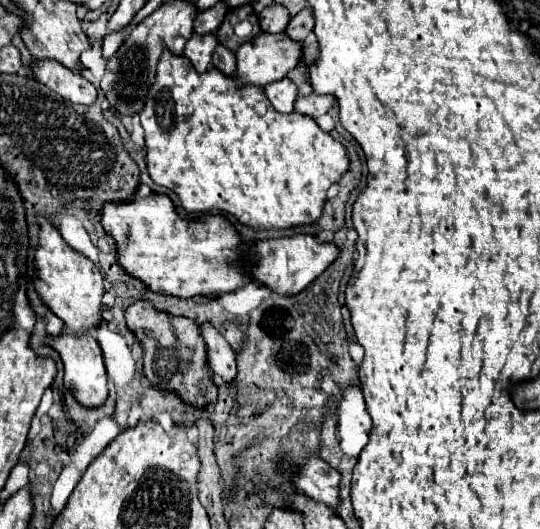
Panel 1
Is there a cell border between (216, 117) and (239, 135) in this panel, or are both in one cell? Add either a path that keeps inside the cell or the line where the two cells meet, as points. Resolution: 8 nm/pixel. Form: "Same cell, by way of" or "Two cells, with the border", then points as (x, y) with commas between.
Same cell, by way of (228, 123)

